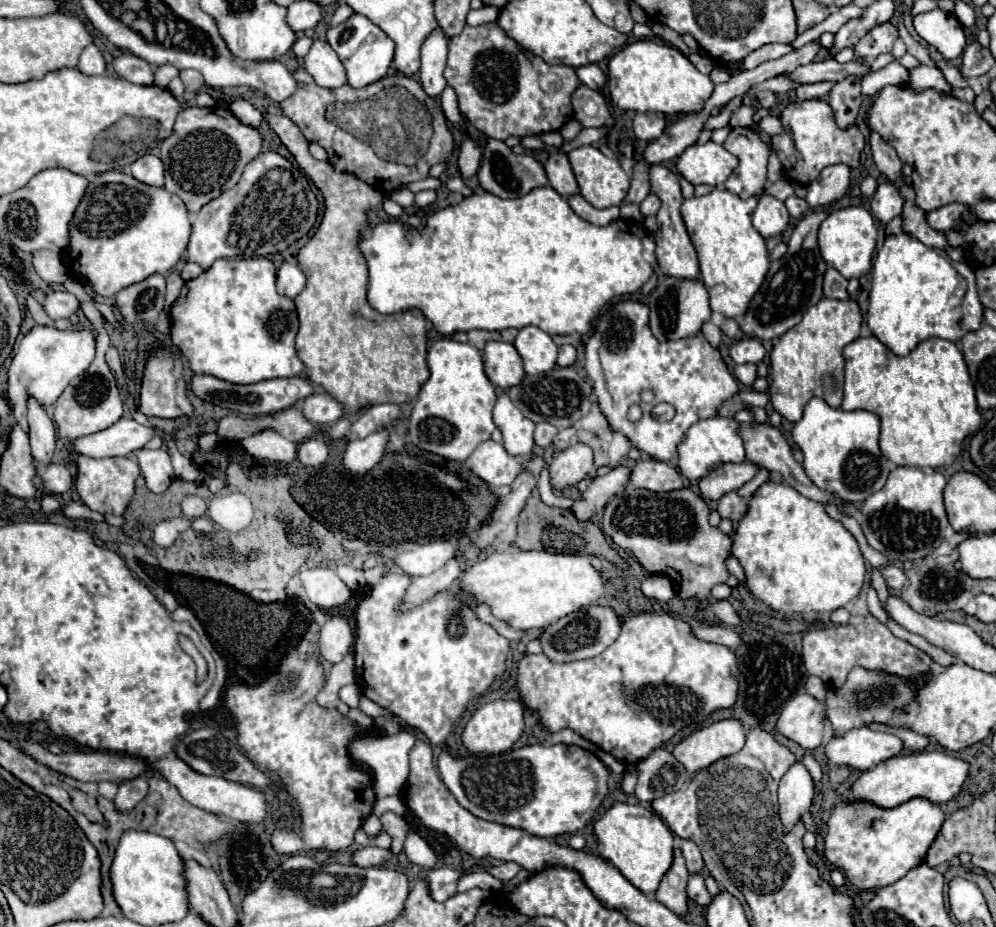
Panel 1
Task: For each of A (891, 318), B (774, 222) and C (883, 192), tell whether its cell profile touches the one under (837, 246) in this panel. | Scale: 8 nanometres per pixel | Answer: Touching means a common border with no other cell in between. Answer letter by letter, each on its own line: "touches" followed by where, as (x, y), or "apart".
A: touches (872, 259)
B: apart
C: touches (872, 215)

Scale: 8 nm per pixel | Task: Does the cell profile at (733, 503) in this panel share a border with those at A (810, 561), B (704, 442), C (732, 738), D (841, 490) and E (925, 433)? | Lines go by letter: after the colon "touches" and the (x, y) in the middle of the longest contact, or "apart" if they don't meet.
A: touches (744, 513)
B: apart
C: apart
D: apart
E: apart

